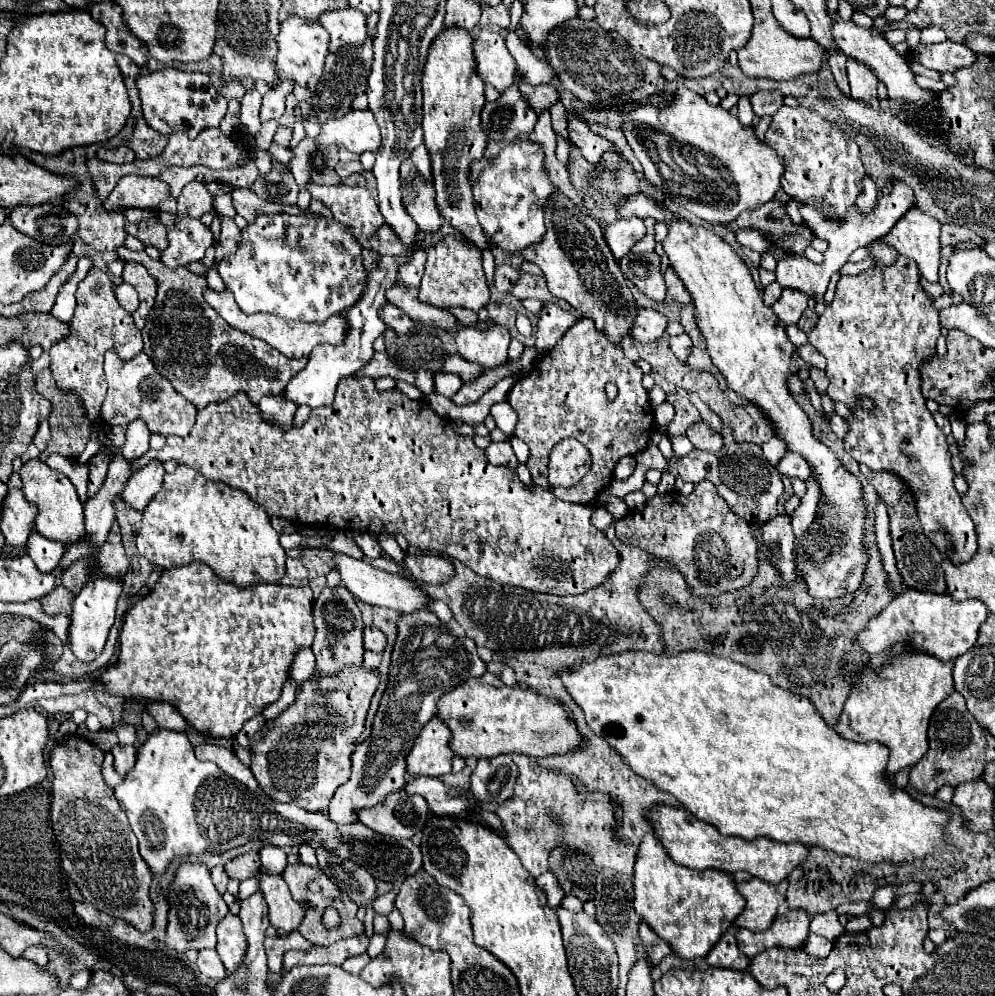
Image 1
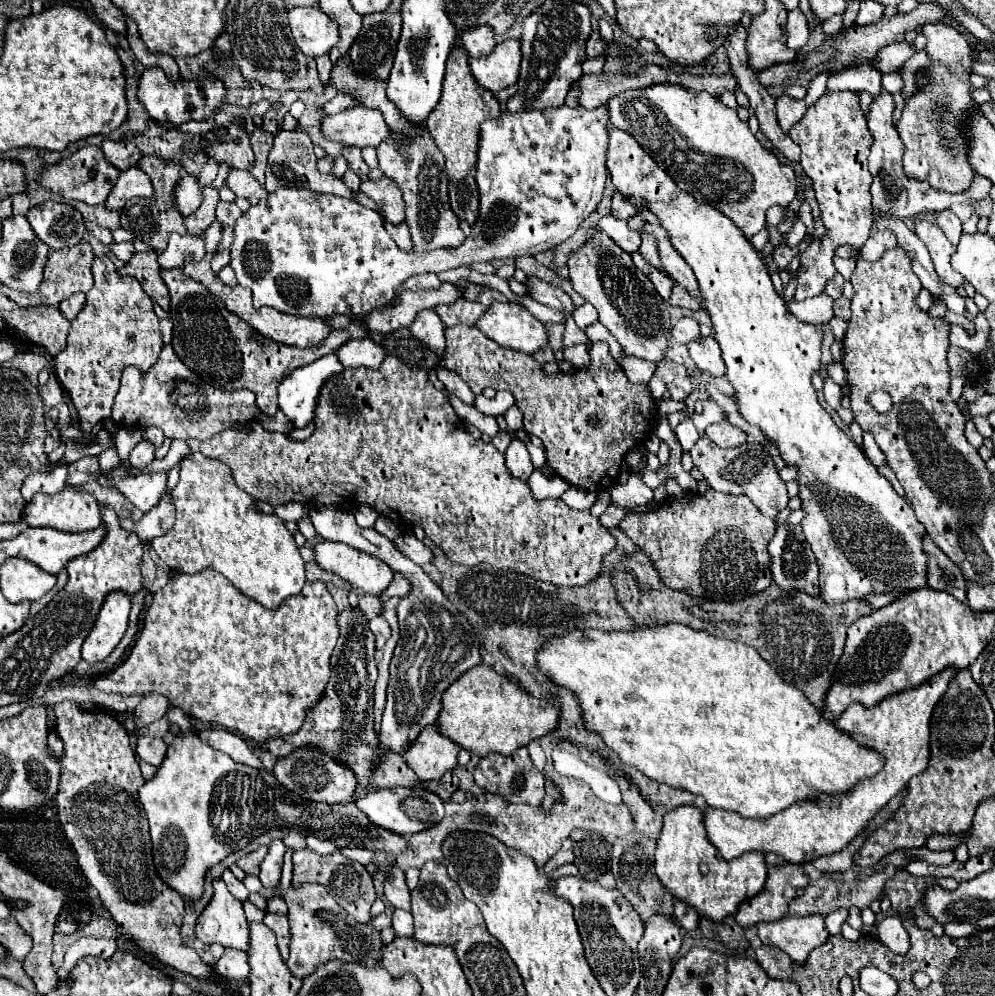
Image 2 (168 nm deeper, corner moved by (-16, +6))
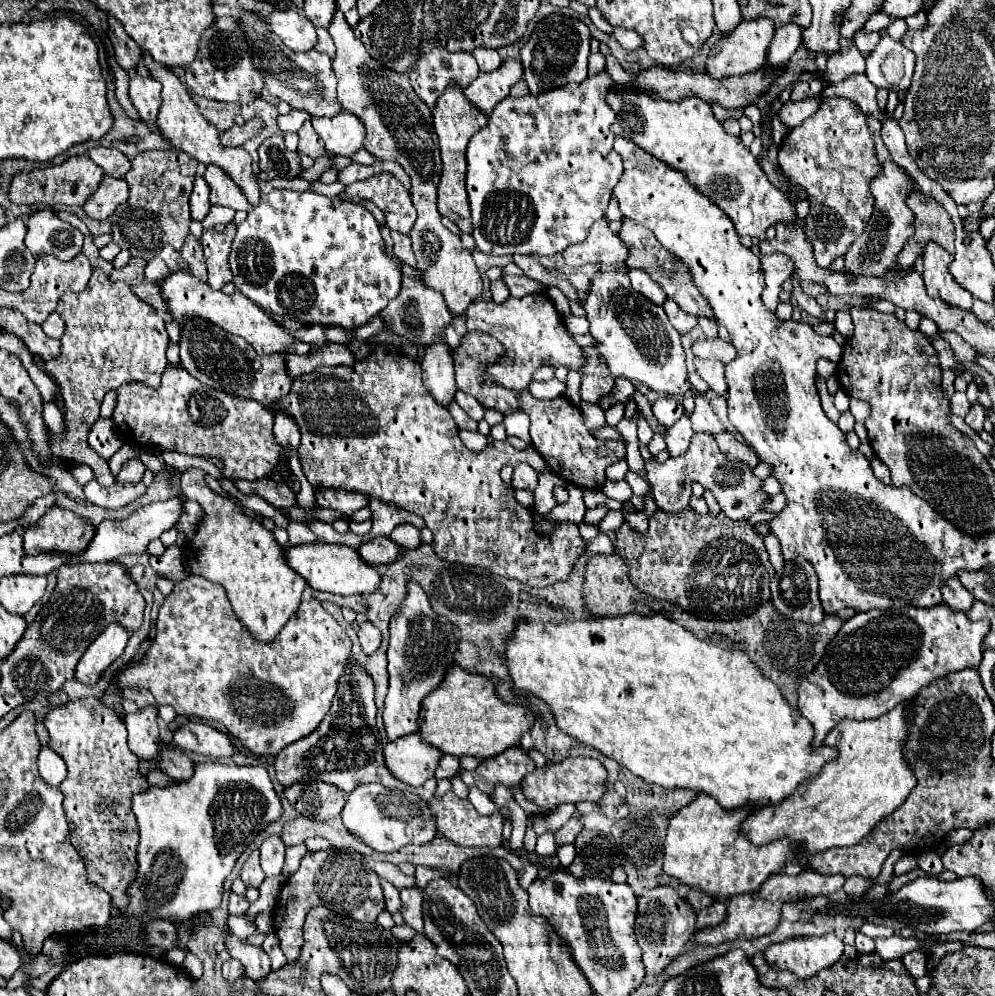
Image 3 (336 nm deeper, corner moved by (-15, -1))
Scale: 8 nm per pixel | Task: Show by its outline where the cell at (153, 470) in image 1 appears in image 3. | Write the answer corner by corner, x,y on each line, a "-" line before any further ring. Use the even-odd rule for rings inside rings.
95,479
89,481
83,491
85,491
85,497
93,503
93,505
99,505
99,507
105,507
105,509
119,509
119,507
125,507
129,503
133,503
135,499
139,499
143,493
145,493
145,483
139,481
139,483
113,483
109,487
103,487
99,485

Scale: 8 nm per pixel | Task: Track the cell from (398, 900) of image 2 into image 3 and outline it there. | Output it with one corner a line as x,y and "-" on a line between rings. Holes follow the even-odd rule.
405,887
399,891
401,893
401,915
409,927
415,931
423,931
423,919
421,919
421,891
417,887

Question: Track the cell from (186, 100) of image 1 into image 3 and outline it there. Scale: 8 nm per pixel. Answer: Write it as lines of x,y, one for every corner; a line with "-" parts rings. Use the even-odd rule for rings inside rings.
135,75
129,83
129,97
131,97
137,113
141,115
141,119
147,123
155,123
155,119
159,115
159,107
163,103
159,81
155,81
151,77

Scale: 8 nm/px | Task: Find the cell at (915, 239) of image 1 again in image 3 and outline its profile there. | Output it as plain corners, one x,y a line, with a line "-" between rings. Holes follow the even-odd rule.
927,243
923,251
923,279
927,293
931,297
939,297
951,305
957,305
961,309
971,309
973,295
967,293
967,289
961,289
955,279
949,273
949,263
953,261
953,255
947,253
937,243

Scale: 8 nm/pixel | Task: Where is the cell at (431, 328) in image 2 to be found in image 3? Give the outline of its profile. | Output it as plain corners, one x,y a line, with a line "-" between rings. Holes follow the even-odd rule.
435,339
435,343
429,343
425,347
421,373
427,391
435,397
439,405
447,407
447,403
453,401
457,387
453,375
453,357
445,339

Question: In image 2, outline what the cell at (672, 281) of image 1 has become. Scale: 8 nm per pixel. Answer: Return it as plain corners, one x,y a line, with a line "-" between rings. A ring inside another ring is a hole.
676,284
676,286
672,288
672,296
670,296
668,304
670,304
670,306
682,306
682,308
688,308
688,310
698,310
698,308
700,308
700,304
698,304
698,302
686,292
686,288
680,286
680,284

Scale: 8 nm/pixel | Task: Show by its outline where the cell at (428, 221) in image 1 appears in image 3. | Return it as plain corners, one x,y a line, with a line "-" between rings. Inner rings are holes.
339,9
327,31
331,33
337,47
333,71
339,83
337,99
341,107
355,113
365,125
365,149
381,161
397,161
411,179
411,201
419,213
415,227
411,229
411,241
417,257
417,267
427,271
423,283
443,293
445,303
453,315
463,315
469,303
481,295
483,283
471,251
467,251
461,239
457,235
451,235
451,231
441,223
441,213
437,209
441,157
439,141
431,121
431,109
415,95
407,73
399,75
369,57
367,49
353,35

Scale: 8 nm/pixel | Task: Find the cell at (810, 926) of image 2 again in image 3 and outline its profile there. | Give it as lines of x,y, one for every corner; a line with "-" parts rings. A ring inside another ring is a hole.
833,933
821,935
821,937
799,937
799,939
787,939
787,943
775,943
765,949
765,959
775,969
787,969
795,973
799,979
809,979
811,975
819,973
821,969
831,967
839,957
843,955
843,941
837,939

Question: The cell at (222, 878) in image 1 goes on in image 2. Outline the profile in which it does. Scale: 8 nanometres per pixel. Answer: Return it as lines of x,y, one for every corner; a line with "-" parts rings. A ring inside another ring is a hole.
226,870
224,874
222,874
222,880
226,882
226,886
228,886
228,890
240,900
240,902
244,902
244,900
248,900
248,890
246,890
246,886
242,884
242,880
238,880
230,870

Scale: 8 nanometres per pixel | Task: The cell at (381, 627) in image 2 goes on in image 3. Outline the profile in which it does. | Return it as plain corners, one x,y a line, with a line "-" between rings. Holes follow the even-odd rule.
367,621
359,627
359,641
361,641
361,647
363,647
365,655
371,655
381,645
381,631
373,623

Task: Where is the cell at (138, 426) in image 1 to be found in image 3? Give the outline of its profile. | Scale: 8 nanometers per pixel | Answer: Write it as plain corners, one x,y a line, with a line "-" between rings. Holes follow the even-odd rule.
135,457
135,459
127,461
127,463
121,467
121,471
119,471
119,475
117,475
117,481
119,481
119,483
139,483
139,481
143,479
145,469
147,469
147,467
143,465
143,461
141,461
139,457

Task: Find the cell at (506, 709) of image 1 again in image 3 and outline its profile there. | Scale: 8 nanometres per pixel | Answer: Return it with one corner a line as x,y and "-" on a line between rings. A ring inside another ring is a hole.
451,667
447,671
439,689
425,697
423,709
425,713
421,711
419,717
421,739
455,757
495,757
501,751
519,745
521,737
531,731
535,723
535,713
529,707
505,703
495,695
495,687
485,675
471,673
461,667

